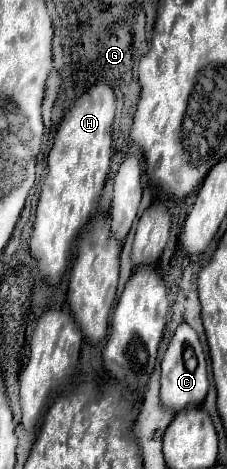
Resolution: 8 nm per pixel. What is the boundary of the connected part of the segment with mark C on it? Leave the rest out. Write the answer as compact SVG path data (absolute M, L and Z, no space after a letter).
M181 323L175 335L171 337L161 361L161 403L163 407L171 407L175 411L181 411L189 405L197 407L203 403L207 389L209 389L209 379L207 379L207 361L203 347L199 343L197 333L187 323Z

